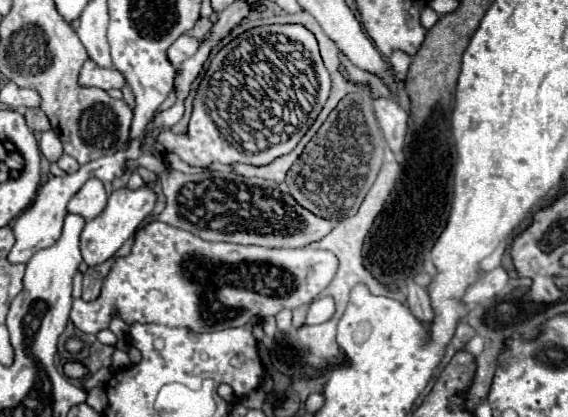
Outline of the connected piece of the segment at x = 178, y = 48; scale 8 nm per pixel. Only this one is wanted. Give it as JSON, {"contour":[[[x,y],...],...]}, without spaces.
{"contour":[[[182,35],[180,39],[176,39],[176,43],[172,43],[172,47],[168,49],[168,59],[174,67],[178,67],[182,61],[186,61],[188,57],[192,57],[200,47],[200,41],[196,37],[190,35]]]}

